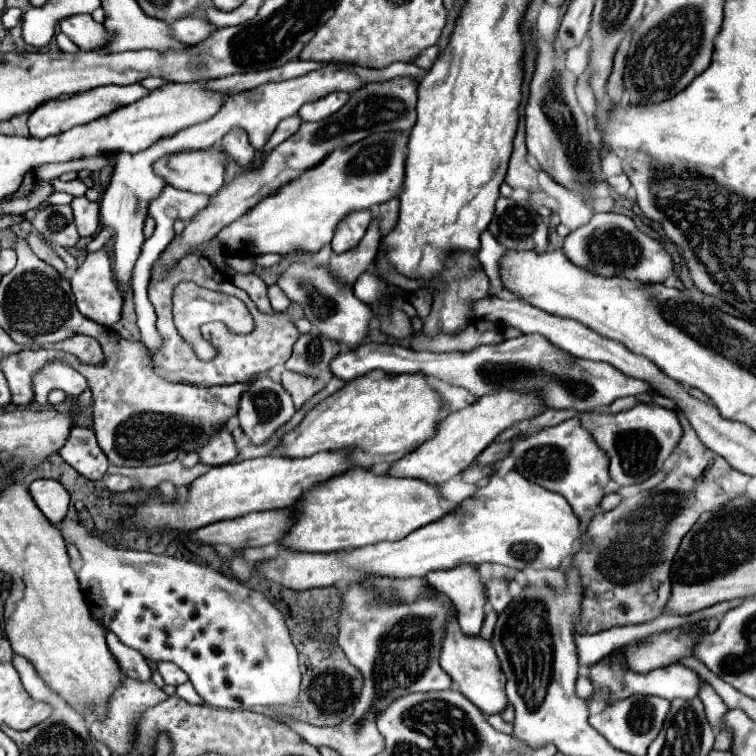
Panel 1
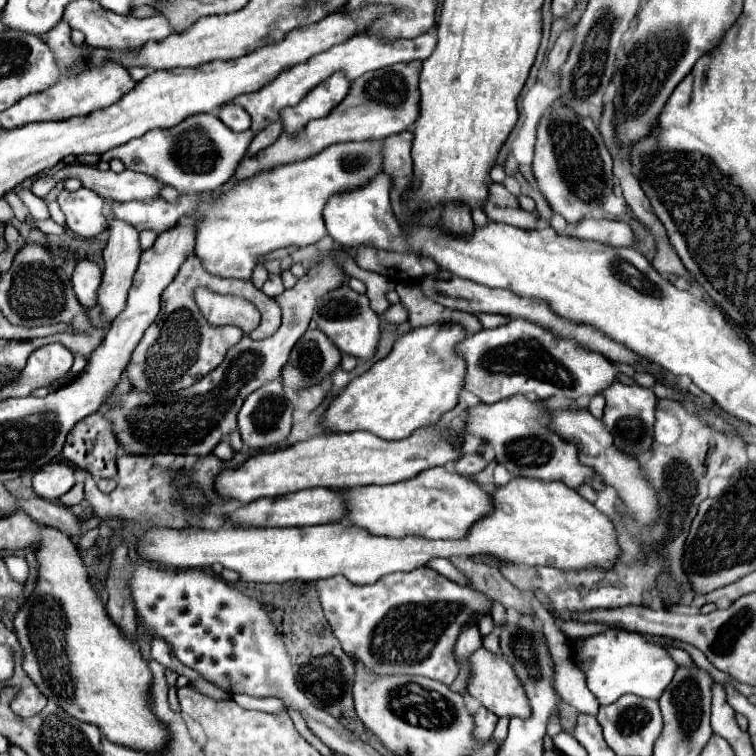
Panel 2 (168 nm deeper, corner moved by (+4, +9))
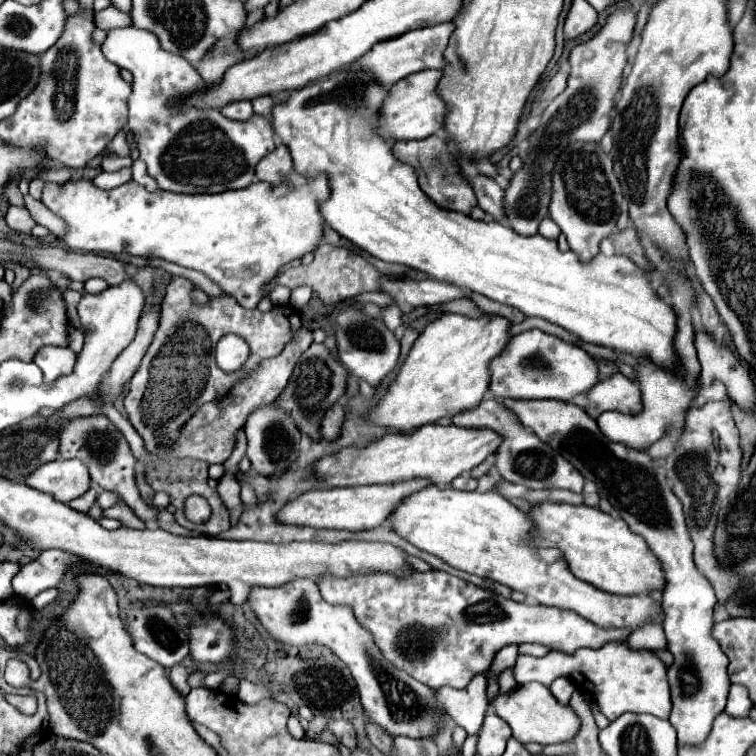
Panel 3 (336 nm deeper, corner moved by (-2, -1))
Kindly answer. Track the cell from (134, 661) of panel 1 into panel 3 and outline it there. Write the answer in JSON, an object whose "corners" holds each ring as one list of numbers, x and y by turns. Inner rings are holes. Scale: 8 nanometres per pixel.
{"corners":[[116,503,114,507,106,509,104,511,104,517,110,517,110,519,116,519,122,523,122,527,130,527,130,529,144,529,144,521,140,521,130,507,126,507,126,503]]}

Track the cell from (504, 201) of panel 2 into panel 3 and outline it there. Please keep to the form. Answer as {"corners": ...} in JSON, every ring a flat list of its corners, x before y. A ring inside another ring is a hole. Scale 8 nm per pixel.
{"corners":[[484,175,472,177,470,185,478,197,478,207,484,209,486,213,490,213,496,221,504,221,506,219,504,189,494,179,484,177]]}

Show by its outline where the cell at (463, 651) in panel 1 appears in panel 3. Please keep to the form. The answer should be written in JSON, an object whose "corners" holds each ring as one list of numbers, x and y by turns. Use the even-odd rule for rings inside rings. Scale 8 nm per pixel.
{"corners":[[526,683,526,685,518,685,516,689,508,691,508,693,498,693,492,701,490,701,492,709,496,711,496,715,500,719,504,719,510,729,512,735,516,739,520,739,522,743,560,743,560,741,570,741,574,737,574,731,578,731,578,723,580,719,574,715,574,711,570,711,570,707,560,705,554,695,548,691,548,687,544,687,542,683]]}

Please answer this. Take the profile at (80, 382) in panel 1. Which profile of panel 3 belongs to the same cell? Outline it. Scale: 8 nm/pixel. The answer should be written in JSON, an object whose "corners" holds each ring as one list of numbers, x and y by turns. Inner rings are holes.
{"corners":[[44,347,34,357,34,363,44,371,46,381,54,381,60,375,70,375,76,355,68,347]]}

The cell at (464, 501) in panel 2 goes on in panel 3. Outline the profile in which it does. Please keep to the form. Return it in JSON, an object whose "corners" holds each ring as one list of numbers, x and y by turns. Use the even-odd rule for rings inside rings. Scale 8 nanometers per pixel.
{"corners":[[428,485,402,499,384,525,414,547,444,559,454,569,502,583,512,591,522,591,528,601,536,601,538,605,578,611,578,615,600,627,638,629,652,617,662,617,660,607,648,595,620,597,604,593,576,579,564,559,560,559,560,551,536,549,530,541,532,525,528,515,496,491,478,493]]}

